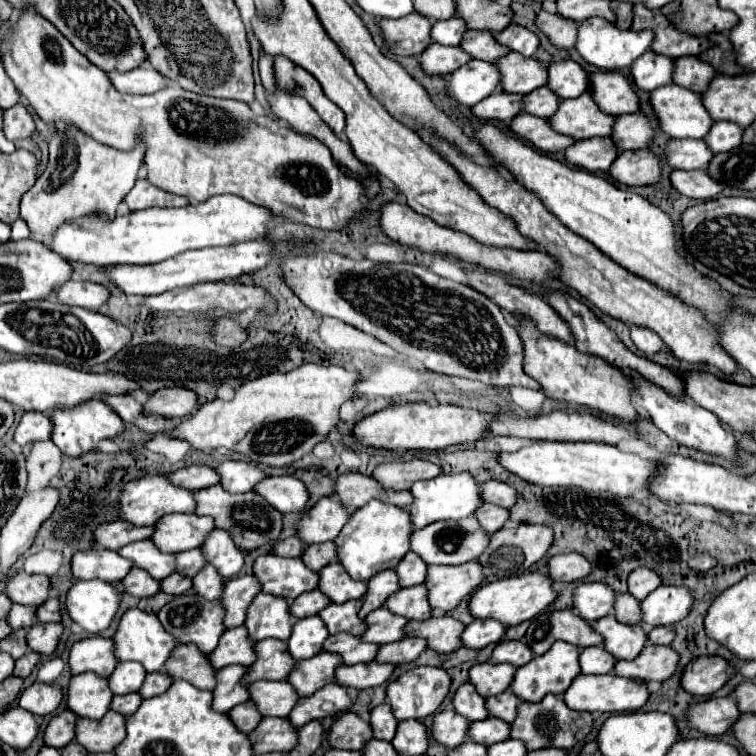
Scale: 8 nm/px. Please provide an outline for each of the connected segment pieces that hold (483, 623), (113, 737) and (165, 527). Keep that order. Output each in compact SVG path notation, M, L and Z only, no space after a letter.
M477 619L465 627L461 641L469 649L483 649L491 643L499 643L505 631L505 623L497 623L497 619Z
M109 711L105 719L91 721L79 719L75 741L81 743L89 753L107 753L125 739L125 717L117 711Z
M173 513L165 515L161 523L155 525L151 541L165 553L181 553L201 547L201 543L213 529L215 523L209 517L199 517L195 513Z

